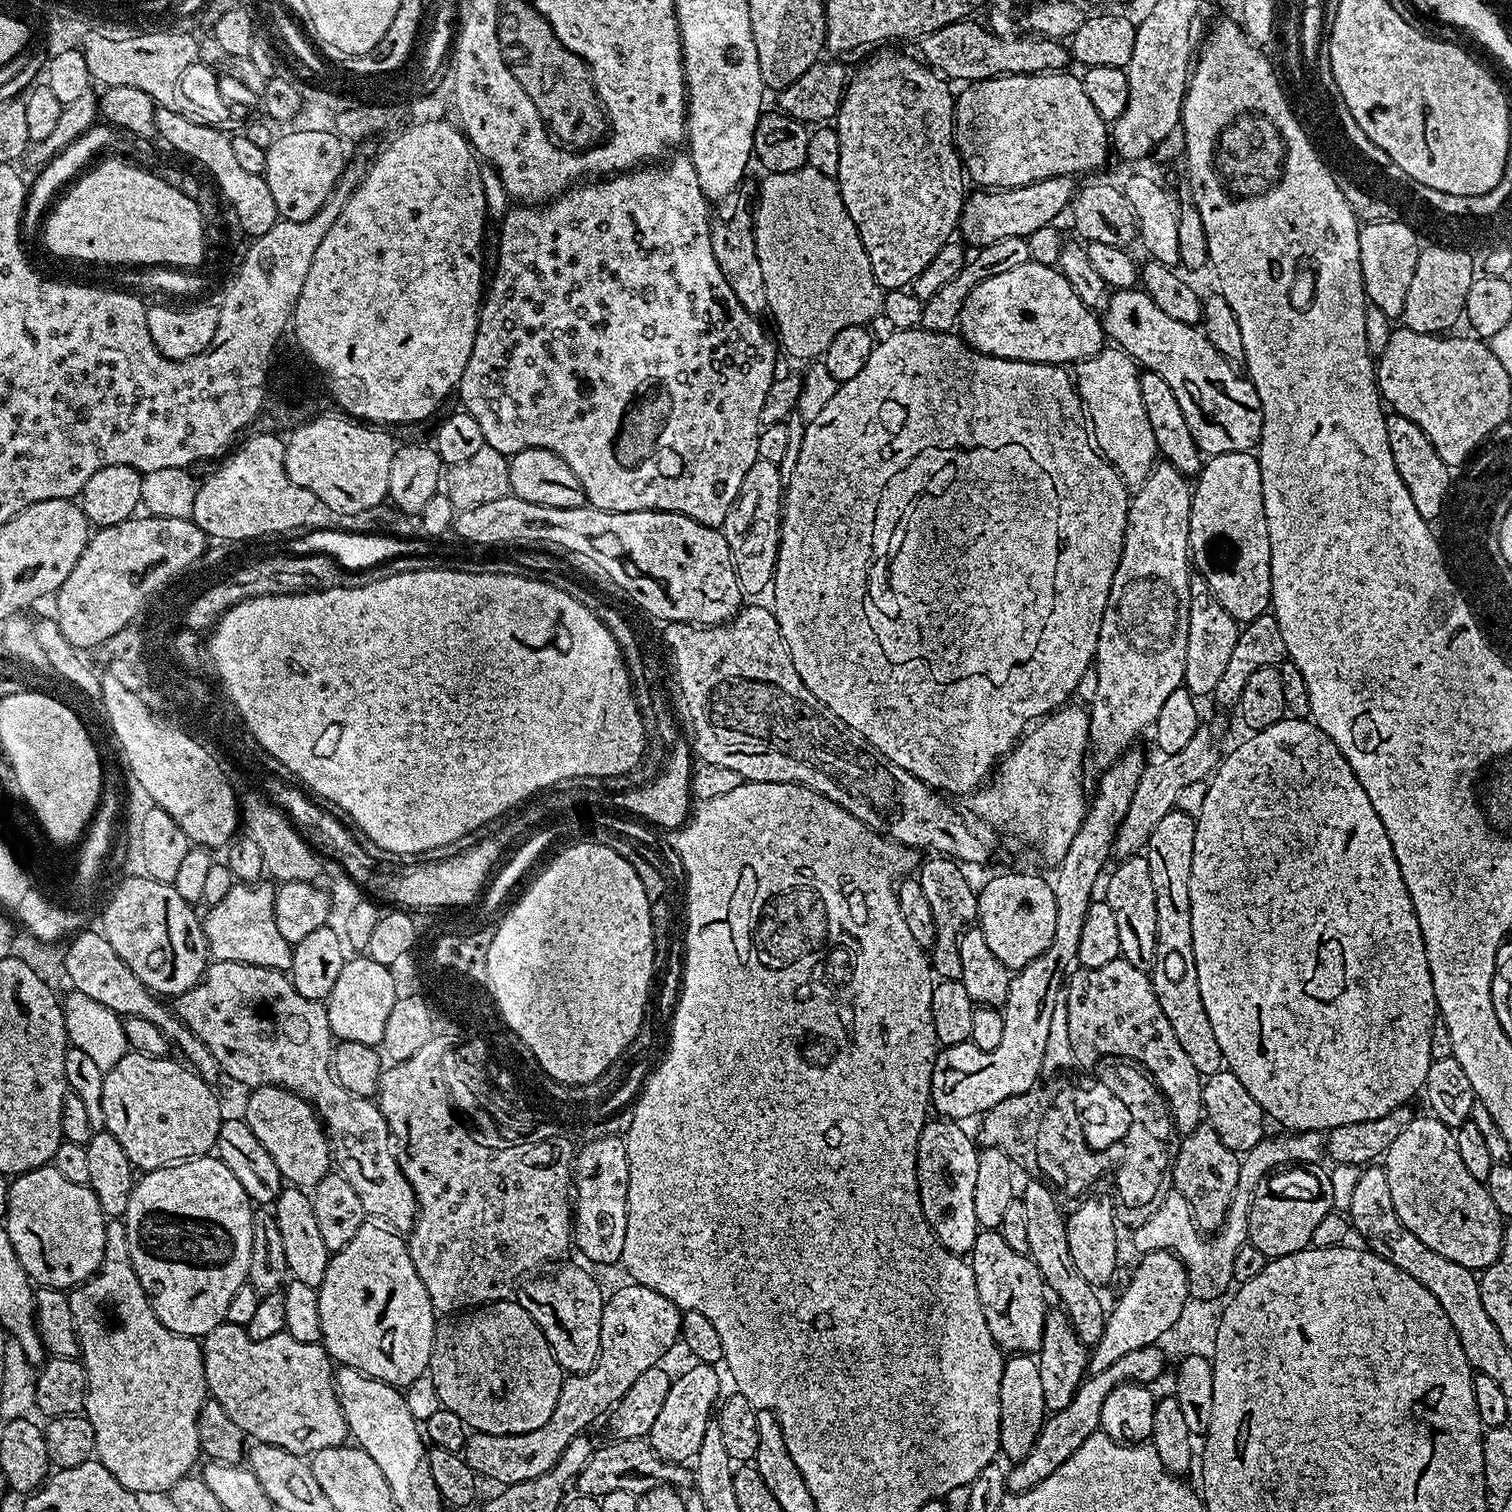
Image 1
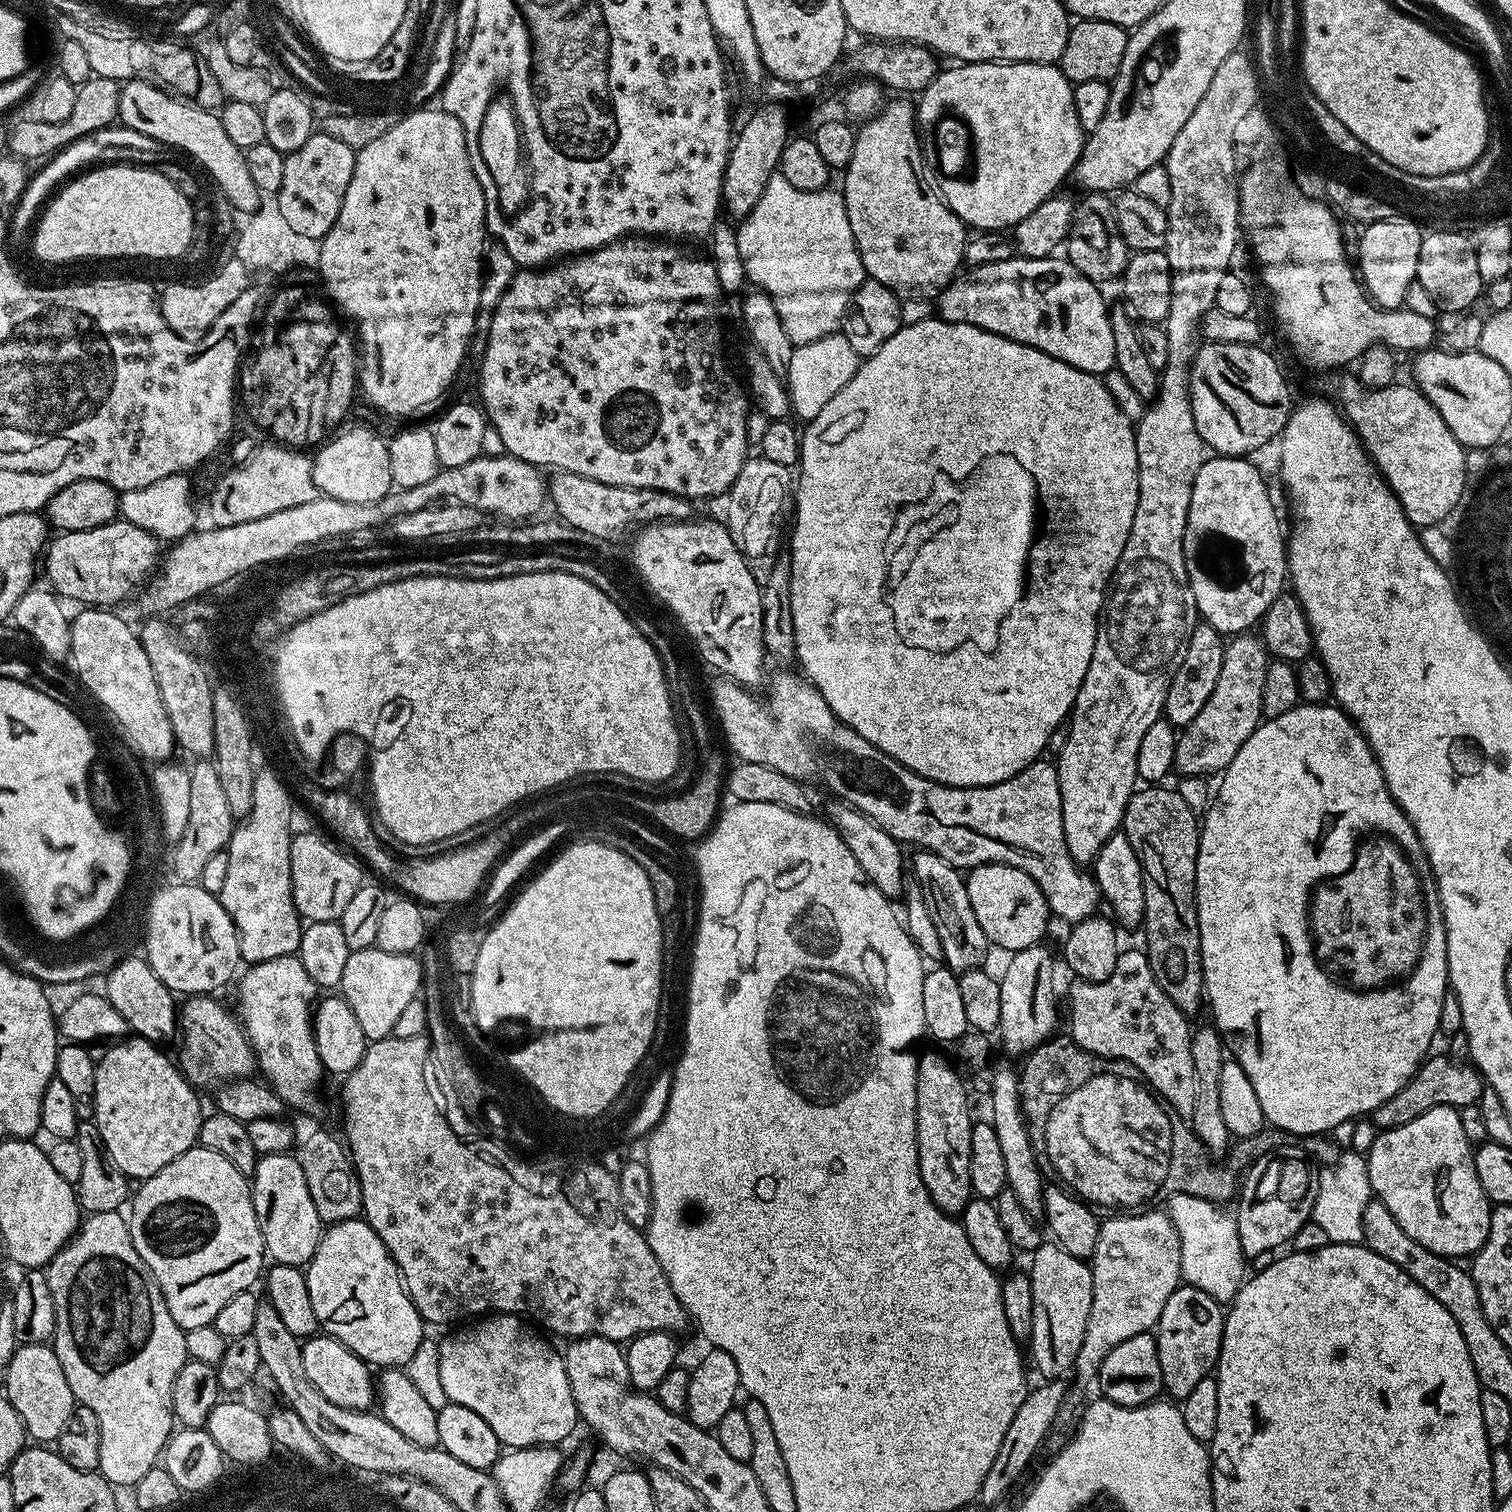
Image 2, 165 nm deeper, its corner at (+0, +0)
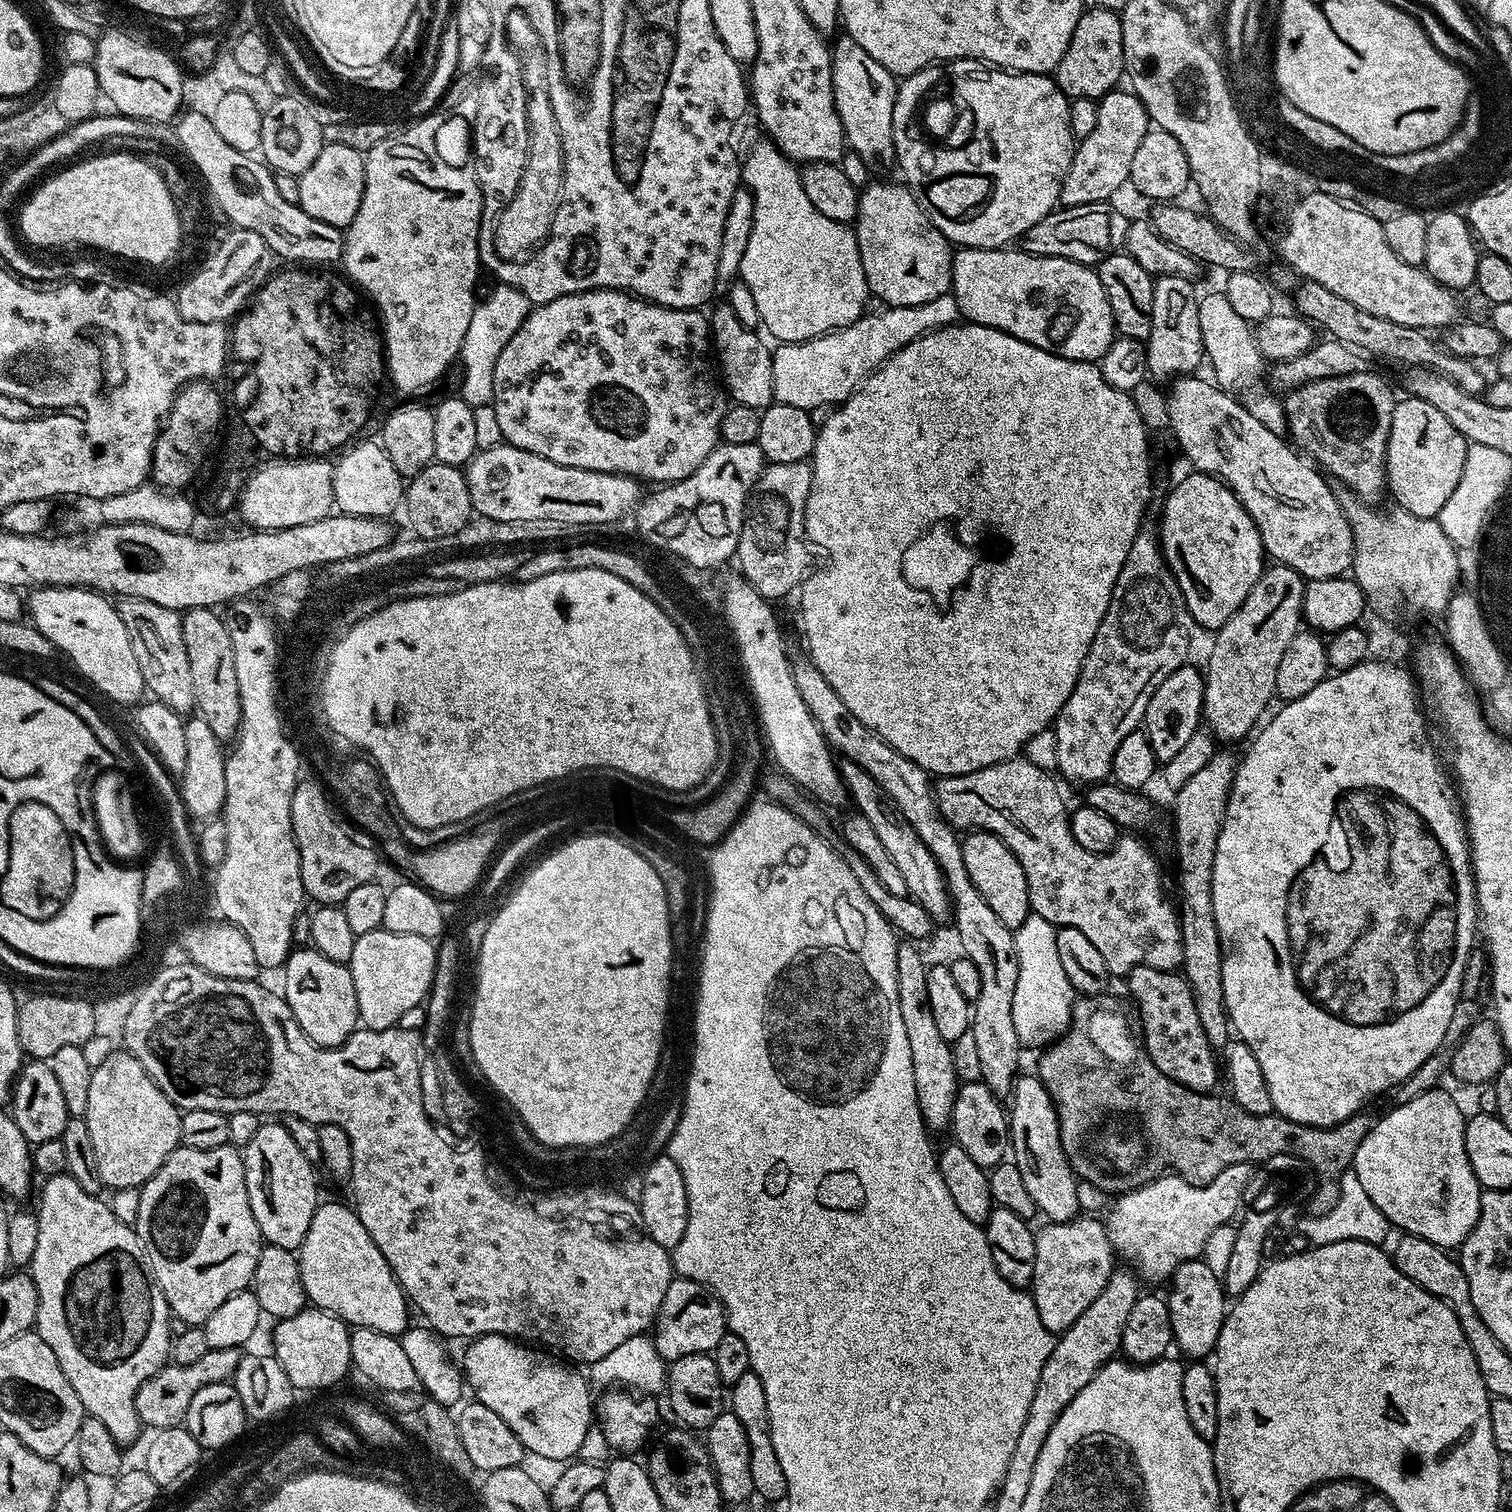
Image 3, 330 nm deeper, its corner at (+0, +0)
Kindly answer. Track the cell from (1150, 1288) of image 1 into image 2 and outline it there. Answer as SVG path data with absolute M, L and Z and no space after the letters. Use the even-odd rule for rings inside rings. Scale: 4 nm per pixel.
M1050 1382L1040 1388L1032 1389L1025 1395L1022 1406L1018 1408L1014 1419L1010 1422L1010 1427L1006 1430L1006 1435L1002 1438L1002 1445L999 1446L998 1454L994 1456L994 1461L990 1470L987 1471L986 1478L980 1487L979 1503L983 1503L986 1508L1001 1503L1006 1497L1005 1494L1010 1486L1021 1476L1022 1472L1029 1466L1035 1454L1041 1451L1042 1443L1049 1432L1049 1428L1056 1418L1058 1406L1060 1406L1060 1386Z

